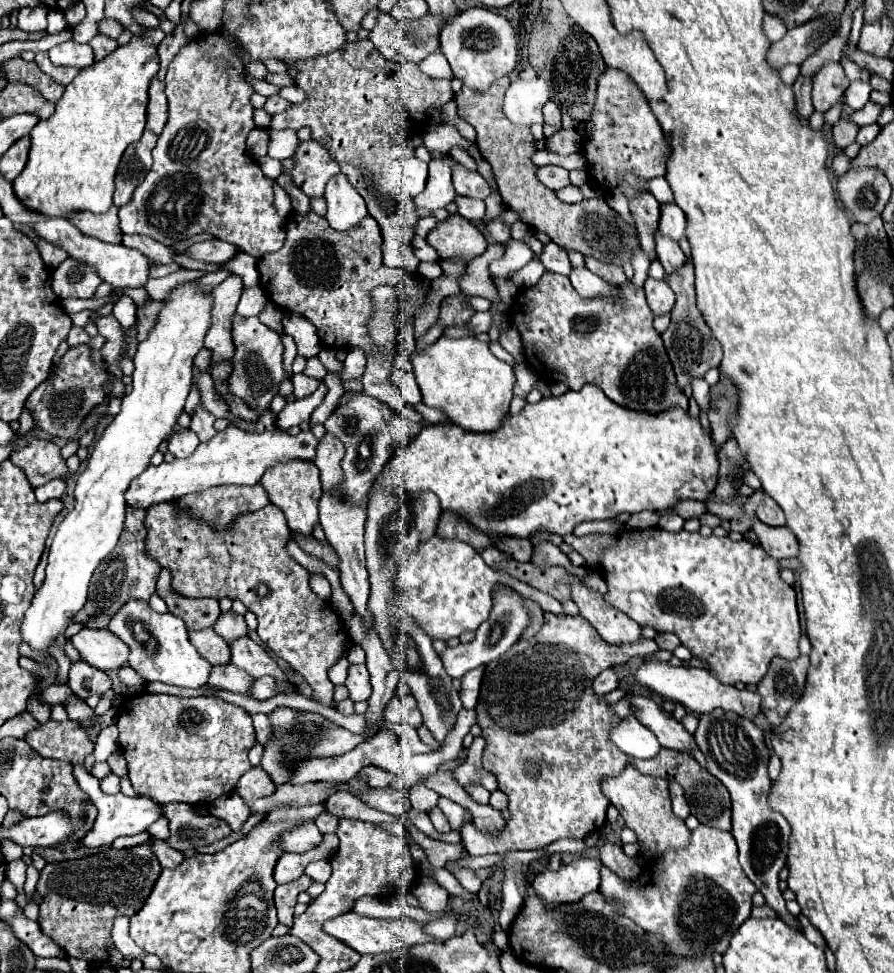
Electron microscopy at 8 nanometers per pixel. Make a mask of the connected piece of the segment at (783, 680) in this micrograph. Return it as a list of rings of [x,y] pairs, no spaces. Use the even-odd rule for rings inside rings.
[[[800,656],[798,660],[772,660],[768,674],[758,684],[758,694],[762,696],[762,714],[772,726],[778,726],[804,694],[806,670],[808,656]]]

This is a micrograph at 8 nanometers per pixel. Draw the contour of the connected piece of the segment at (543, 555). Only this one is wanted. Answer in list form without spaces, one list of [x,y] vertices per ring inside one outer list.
[[[550,541],[541,542],[533,547],[531,563],[540,568],[562,566],[565,567],[567,571],[580,578],[586,574],[585,567],[573,566],[568,556]]]

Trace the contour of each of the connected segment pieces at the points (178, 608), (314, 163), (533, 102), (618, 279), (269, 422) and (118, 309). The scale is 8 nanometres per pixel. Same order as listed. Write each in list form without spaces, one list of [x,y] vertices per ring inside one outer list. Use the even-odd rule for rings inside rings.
[[[168,570],[160,572],[158,578],[158,596],[168,604],[168,610],[182,618],[188,630],[204,630],[208,626],[212,626],[216,622],[216,618],[220,616],[220,608],[218,608],[218,600],[214,598],[184,598],[180,594],[174,594],[172,590],[172,582],[170,582],[170,574]]]
[[[314,140],[300,142],[296,154],[296,168],[292,170],[296,186],[310,198],[324,198],[324,188],[330,178],[340,174],[340,166],[330,158],[328,150]]]
[[[544,78],[514,80],[504,96],[504,114],[516,126],[542,124],[542,106],[548,102],[548,84]]]
[[[586,258],[586,268],[588,268],[590,272],[594,272],[596,276],[604,278],[606,282],[614,284],[614,286],[624,286],[626,280],[628,280],[626,274],[622,272],[622,268],[618,268],[618,266],[614,266],[614,264],[598,262],[598,260],[594,260],[594,258]]]
[[[268,410],[256,424],[248,424],[248,422],[232,422],[232,424],[236,424],[236,426],[240,426],[240,428],[244,428],[244,430],[248,430],[248,432],[264,432],[264,430],[276,430],[276,426],[274,426],[274,418],[276,418],[276,414],[272,412],[272,410]]]
[[[122,296],[122,298],[114,304],[112,314],[116,316],[116,320],[120,322],[120,326],[122,326],[122,330],[124,330],[124,346],[122,346],[122,354],[120,354],[120,358],[124,358],[124,356],[126,356],[126,350],[128,350],[128,330],[130,330],[130,328],[134,326],[134,322],[136,322],[136,304],[134,304],[134,300],[128,298],[128,296]]]

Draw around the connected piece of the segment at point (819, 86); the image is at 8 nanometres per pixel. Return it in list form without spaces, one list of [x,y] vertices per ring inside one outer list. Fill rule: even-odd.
[[[828,62],[812,80],[812,104],[816,112],[830,110],[836,102],[840,102],[844,90],[848,88],[848,80],[840,62]]]

